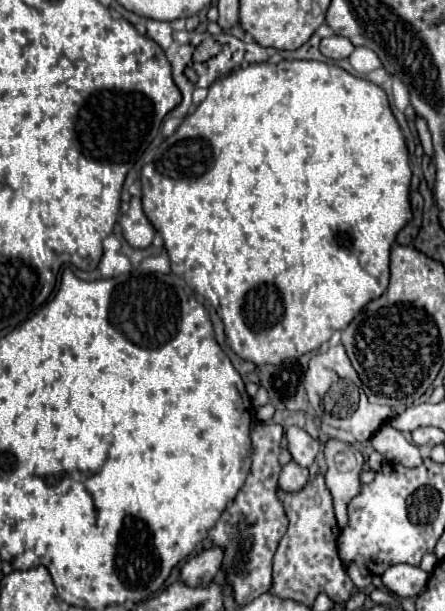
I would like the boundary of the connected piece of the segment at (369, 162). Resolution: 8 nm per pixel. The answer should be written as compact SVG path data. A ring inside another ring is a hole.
M281 61L277 65L253 63L245 69L237 69L209 87L207 99L161 143L159 157L153 165L155 171L147 171L147 175L141 177L143 211L165 241L171 271L181 275L195 293L215 307L225 325L227 345L241 359L255 365L279 365L279 361L315 351L321 343L329 341L335 331L345 329L369 301L377 299L387 289L391 243L411 219L411 169L409 151L391 113L387 95L371 81L353 77L341 67L325 65L321 61Z

